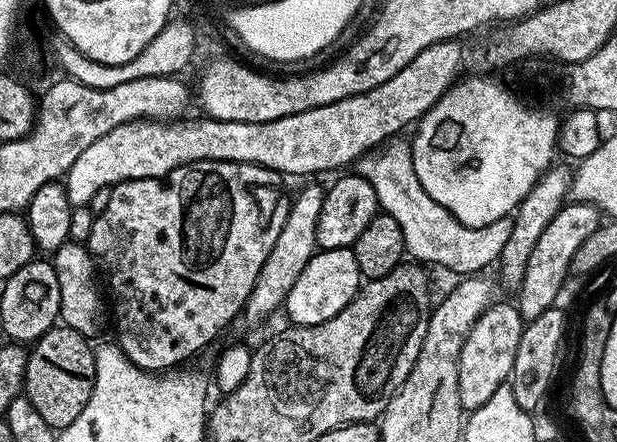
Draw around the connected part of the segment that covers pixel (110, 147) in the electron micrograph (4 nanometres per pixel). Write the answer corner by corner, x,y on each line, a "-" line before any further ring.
455,39
427,46
415,54
395,78
387,78
387,82
375,86
375,90
351,98
339,98
339,102
315,106
299,114
287,114
287,118
275,118
271,122
204,118
184,122
132,120
120,124
107,130
103,138
95,138
95,142
75,158
63,177
65,193
74,208
84,208
115,184
163,177
181,164
204,160
254,164
286,177
313,178
316,172
336,173
348,169
345,167
349,163
350,167
362,156
382,147
401,134
409,123
420,121
427,110
443,98
445,91
462,79
464,68
476,58
477,52
471,45
461,43
465,42

